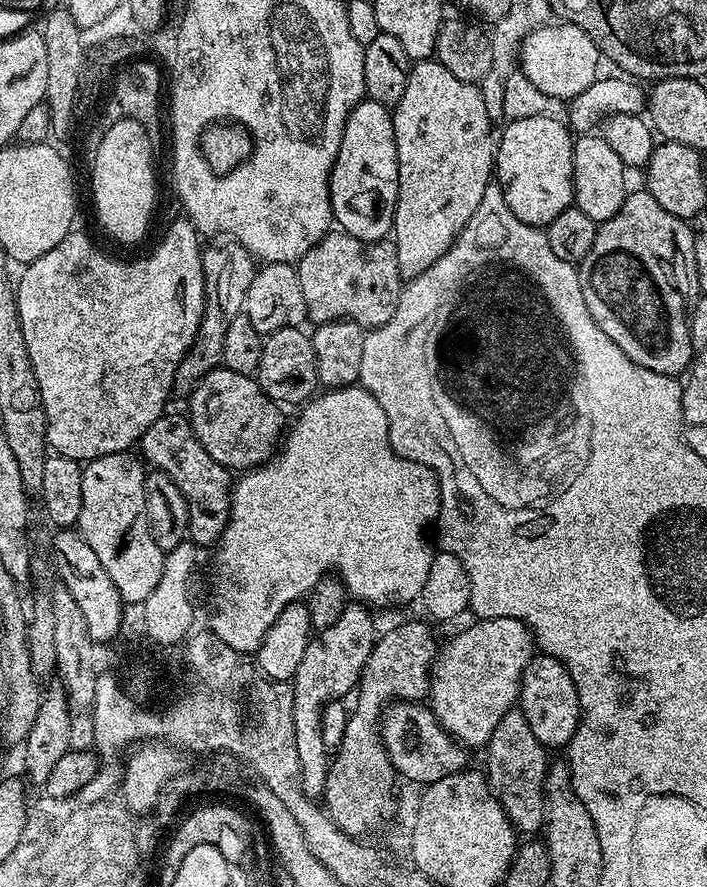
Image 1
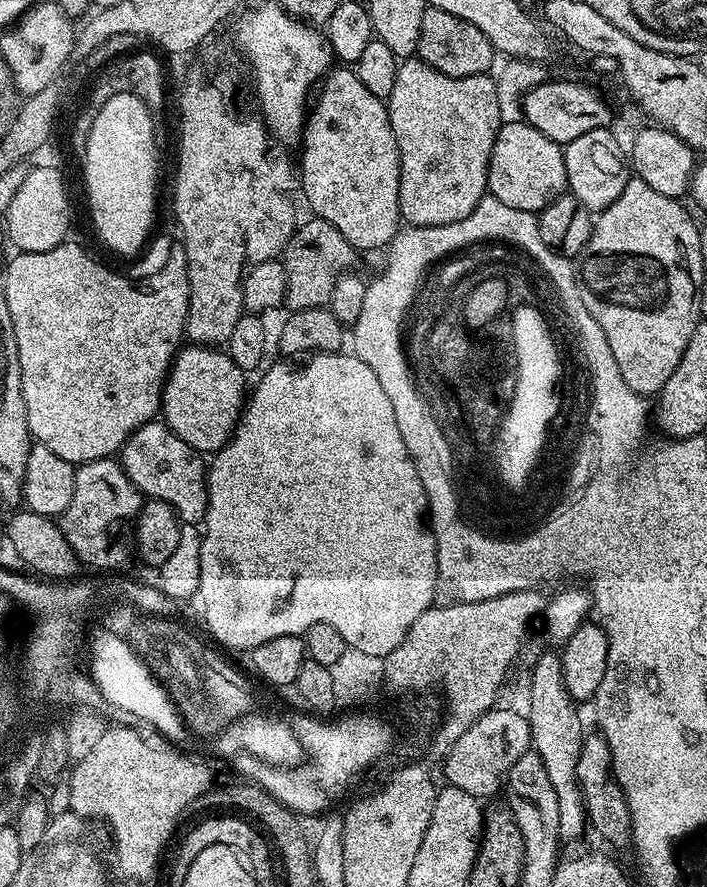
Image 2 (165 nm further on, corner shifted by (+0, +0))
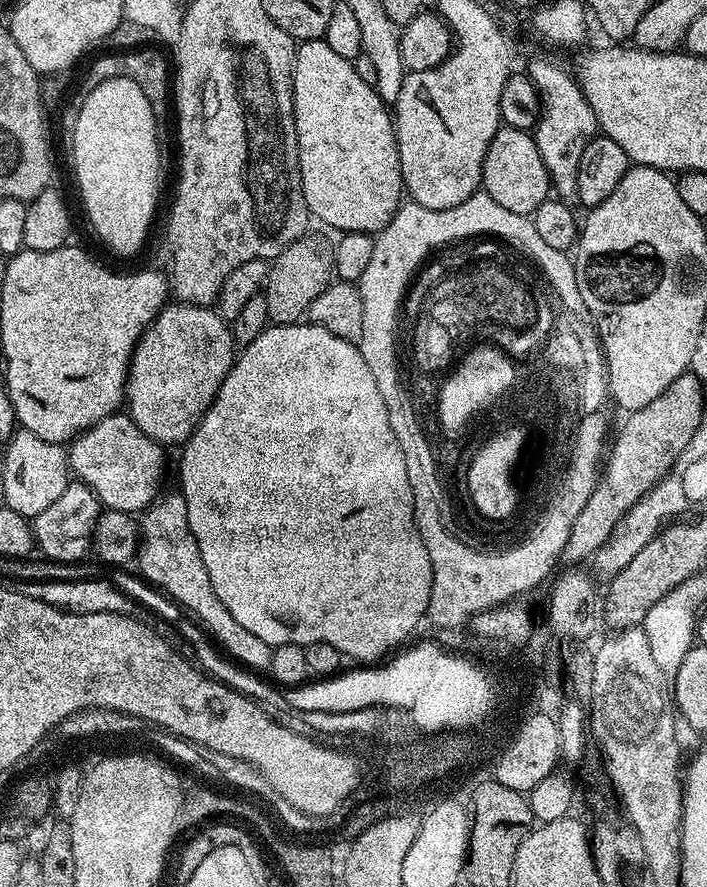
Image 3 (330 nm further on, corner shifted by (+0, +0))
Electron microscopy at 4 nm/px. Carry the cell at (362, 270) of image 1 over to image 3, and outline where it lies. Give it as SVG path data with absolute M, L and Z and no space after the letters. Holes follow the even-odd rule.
M295 240L277 254L268 270L268 282L262 289L268 319L272 324L295 324L305 319L308 307L334 280L332 253L316 240Z

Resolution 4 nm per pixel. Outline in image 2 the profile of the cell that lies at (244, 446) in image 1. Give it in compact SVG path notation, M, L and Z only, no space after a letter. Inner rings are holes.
M212 346L181 347L164 379L163 423L196 452L219 452L240 423L240 413L246 403L244 380L245 372L228 357L227 351Z

